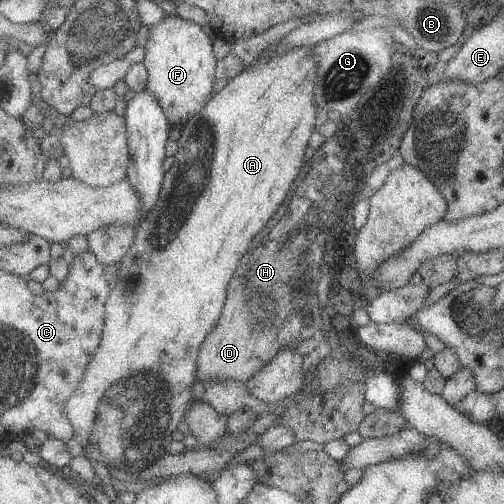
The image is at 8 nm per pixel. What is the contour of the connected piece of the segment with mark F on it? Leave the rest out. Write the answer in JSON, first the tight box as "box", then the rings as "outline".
{"box":[142,14,217,128],"outline":[[[164,14],[156,25],[146,30],[150,30],[150,34],[143,47],[142,63],[148,74],[145,90],[161,107],[170,126],[181,128],[211,96],[217,62],[211,51],[212,40],[198,24],[186,21],[177,14]]]}

